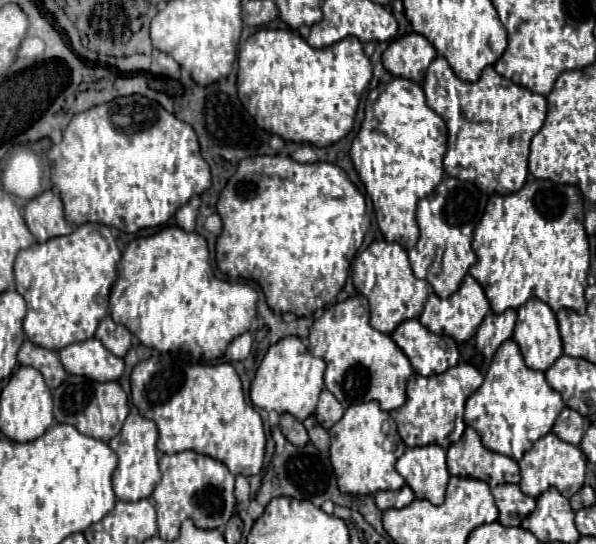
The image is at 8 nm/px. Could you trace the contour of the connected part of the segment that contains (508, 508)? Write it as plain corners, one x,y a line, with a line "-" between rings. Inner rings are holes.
497,485
493,489
493,497
499,509
497,521
501,525
517,527
521,525
523,517
527,517
527,513
535,511
535,499
523,495
519,485

